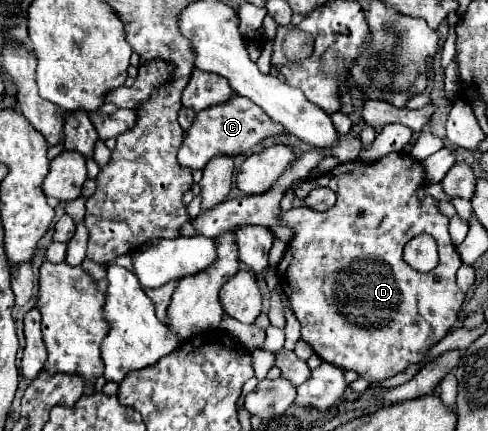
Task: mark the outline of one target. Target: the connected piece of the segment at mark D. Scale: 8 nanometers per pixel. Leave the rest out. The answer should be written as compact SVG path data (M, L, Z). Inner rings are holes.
M392 152L372 164L352 160L338 164L322 176L308 178L294 188L298 198L306 198L316 186L332 188L338 200L330 210L314 212L298 206L280 216L280 224L290 228L294 236L278 264L278 280L292 312L302 324L302 340L308 342L324 362L342 370L354 370L370 384L388 380L422 360L426 350L454 328L464 302L464 292L456 286L456 272L462 260L448 236L448 218L440 214L434 198L418 200L416 196L424 180L422 164L410 154ZM426 232L438 242L440 262L432 272L422 274L402 260L402 248L410 238Z

